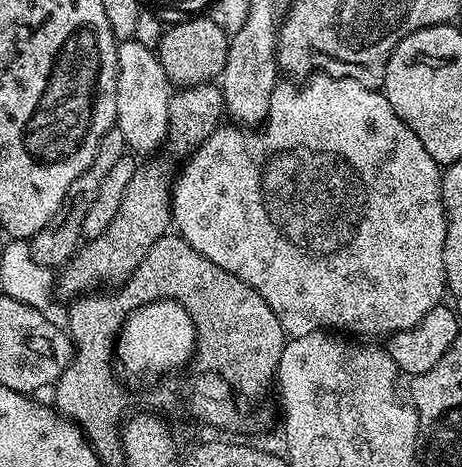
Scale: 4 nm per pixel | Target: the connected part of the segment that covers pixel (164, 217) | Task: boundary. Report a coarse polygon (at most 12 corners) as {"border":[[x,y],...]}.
{"border":[[168,164],[138,165],[103,236],[60,271],[72,300],[125,282],[170,233]]}

